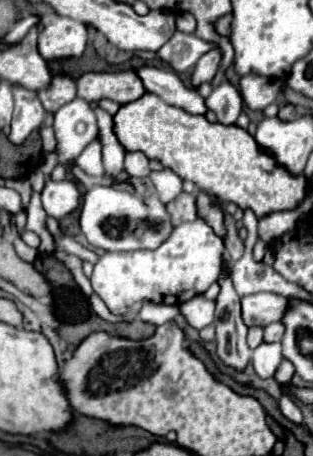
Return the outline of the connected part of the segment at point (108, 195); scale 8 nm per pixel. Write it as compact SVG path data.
M93 186L85 192L79 216L79 228L85 234L87 242L101 250L139 250L139 248L157 248L171 234L171 216L165 210L165 204L153 196L139 196L115 190L111 186Z

